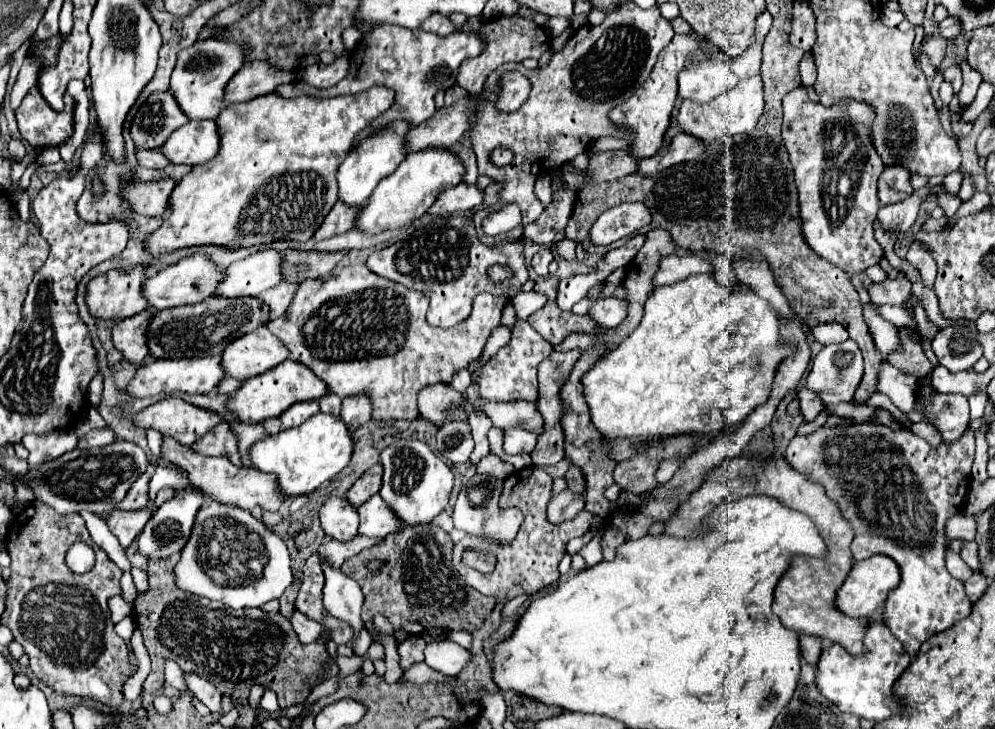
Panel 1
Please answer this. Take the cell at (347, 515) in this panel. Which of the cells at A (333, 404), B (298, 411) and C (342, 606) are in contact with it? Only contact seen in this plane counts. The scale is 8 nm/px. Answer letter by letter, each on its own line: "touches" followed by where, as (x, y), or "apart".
A: apart
B: apart
C: apart

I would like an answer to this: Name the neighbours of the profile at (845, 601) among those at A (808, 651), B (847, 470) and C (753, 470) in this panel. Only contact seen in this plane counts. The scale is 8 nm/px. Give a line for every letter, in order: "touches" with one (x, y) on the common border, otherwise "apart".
A: apart
B: touches (897, 565)
C: touches (843, 611)

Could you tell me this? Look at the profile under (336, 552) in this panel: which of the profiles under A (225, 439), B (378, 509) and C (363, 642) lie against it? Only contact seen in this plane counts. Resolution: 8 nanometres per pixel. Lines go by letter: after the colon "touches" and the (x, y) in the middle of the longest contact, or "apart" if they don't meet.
A: apart
B: touches (368, 536)
C: apart

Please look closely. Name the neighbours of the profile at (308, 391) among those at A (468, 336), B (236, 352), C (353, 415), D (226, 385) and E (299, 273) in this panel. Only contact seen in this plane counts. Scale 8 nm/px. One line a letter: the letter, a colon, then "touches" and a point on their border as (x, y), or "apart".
A: touches (313, 372)
B: touches (267, 370)
C: apart
D: touches (238, 389)
E: apart

